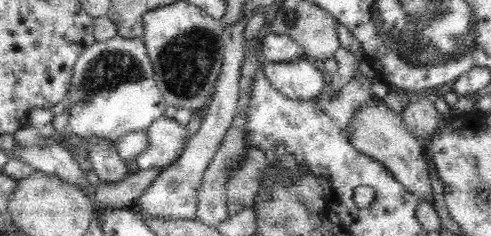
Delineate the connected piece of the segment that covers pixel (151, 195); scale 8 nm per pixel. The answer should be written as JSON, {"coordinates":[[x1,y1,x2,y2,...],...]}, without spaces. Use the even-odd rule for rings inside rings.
{"coordinates":[[240,17,236,23,224,26,223,41,225,46,224,57,221,63,221,72,218,76,215,91,211,96,210,103,206,108,206,115,202,119,199,130,188,140,183,153,169,167,166,167,154,183,135,200,136,208,144,210,144,214,162,217,164,219,194,219,197,215,196,195,201,186,204,173,215,156,215,153,233,123,237,111,239,99,239,79,242,73,244,61,248,55,244,49,244,27,246,19]]}

